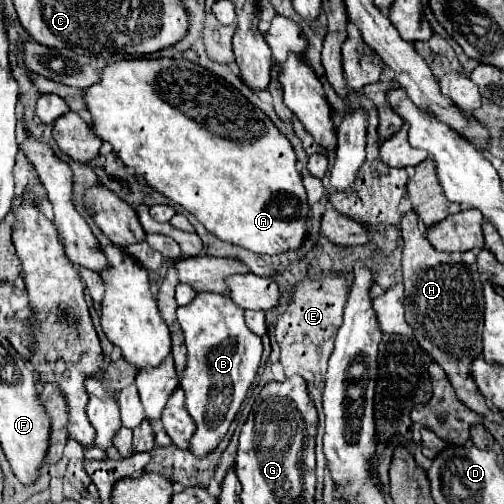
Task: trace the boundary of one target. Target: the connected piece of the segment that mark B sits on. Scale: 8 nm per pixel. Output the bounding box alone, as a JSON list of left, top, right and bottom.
[178,293,262,457]

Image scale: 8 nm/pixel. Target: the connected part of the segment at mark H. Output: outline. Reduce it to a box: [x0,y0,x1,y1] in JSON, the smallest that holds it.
[400,211,502,421]

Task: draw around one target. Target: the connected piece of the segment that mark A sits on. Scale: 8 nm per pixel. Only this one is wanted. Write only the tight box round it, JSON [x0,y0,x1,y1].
[84,57,310,255]

